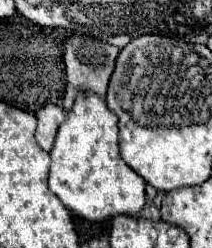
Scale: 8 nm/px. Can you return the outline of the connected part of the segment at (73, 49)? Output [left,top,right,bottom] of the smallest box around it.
[62,33,120,111]

